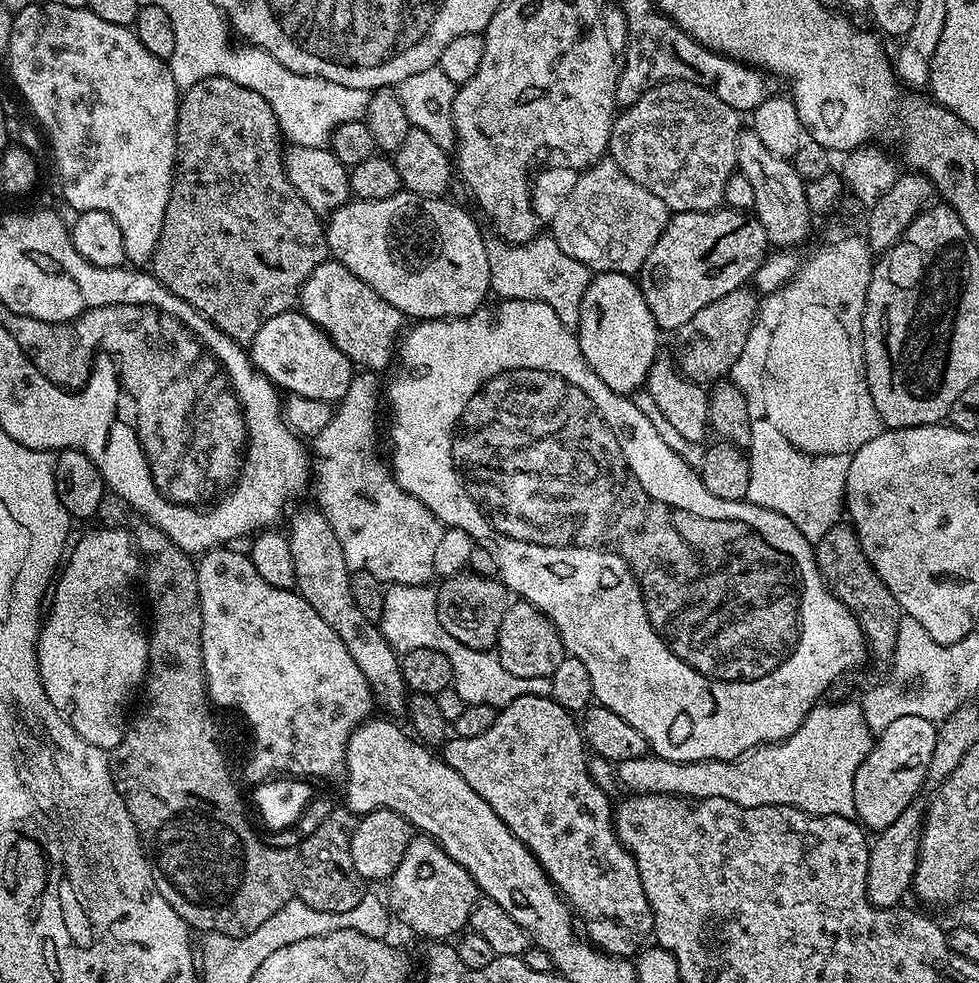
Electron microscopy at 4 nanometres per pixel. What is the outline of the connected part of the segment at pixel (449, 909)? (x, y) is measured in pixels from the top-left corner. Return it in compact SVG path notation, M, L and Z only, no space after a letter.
M423 834L413 835L406 854L402 854L402 862L398 862L398 870L394 870L386 887L386 903L393 917L410 931L425 936L428 942L444 942L452 938L448 936L463 933L476 901L482 896L467 870L458 866L435 840Z

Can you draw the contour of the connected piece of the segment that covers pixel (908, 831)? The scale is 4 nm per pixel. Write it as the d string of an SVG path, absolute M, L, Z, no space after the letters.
M913 802L905 806L898 818L878 832L871 841L869 870L866 874L866 894L876 908L894 908L901 903L904 895L909 895L912 880L916 877L916 864L920 860L920 843L924 829L925 805Z

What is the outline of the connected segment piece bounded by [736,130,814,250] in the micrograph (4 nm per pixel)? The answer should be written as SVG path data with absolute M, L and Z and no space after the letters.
M744 130L738 138L736 167L754 186L754 215L762 222L769 245L780 250L795 249L795 244L802 243L811 234L814 213L806 202L806 182L794 170L791 160L778 158L758 134Z

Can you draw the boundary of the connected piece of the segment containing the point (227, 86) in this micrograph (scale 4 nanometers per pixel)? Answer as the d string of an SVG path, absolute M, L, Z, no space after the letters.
M215 76L206 78L194 86L183 89L180 98L180 109L176 115L176 167L172 178L172 189L166 206L166 218L162 222L162 234L158 238L156 252L150 261L150 271L162 286L166 286L168 292L173 292L182 302L194 306L194 310L201 312L208 321L222 334L229 336L241 346L251 345L254 334L270 322L278 314L289 311L297 303L300 295L300 287L310 278L314 266L329 259L328 238L322 217L294 190L290 178L284 169L284 158L282 155L282 133L278 126L278 118L274 110L270 110L270 102L262 98L254 90L246 86L238 86L238 82L230 82L230 78Z

